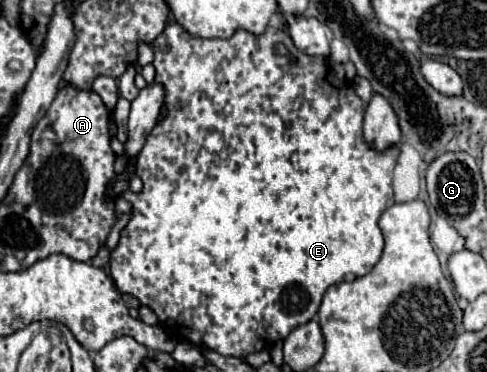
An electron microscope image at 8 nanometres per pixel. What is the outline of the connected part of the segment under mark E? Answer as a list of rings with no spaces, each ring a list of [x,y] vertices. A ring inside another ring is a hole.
[[[169,24],[165,32],[153,42],[153,52],[153,66],[157,70],[155,82],[165,86],[167,116],[157,122],[137,156],[135,174],[143,180],[143,192],[125,194],[125,198],[133,204],[133,218],[121,232],[119,246],[111,252],[111,276],[123,294],[133,294],[143,306],[149,306],[157,314],[159,326],[173,338],[185,338],[193,344],[207,346],[223,356],[243,356],[249,352],[259,352],[271,346],[275,340],[285,338],[299,324],[307,324],[311,318],[315,318],[321,306],[321,298],[329,286],[361,278],[379,262],[385,242],[377,222],[381,214],[395,204],[391,180],[393,168],[399,158],[399,148],[395,144],[379,152],[365,142],[363,100],[355,94],[353,86],[347,82],[339,82],[325,64],[325,58],[315,58],[299,52],[285,32],[267,28],[263,36],[253,36],[247,30],[237,30],[229,40],[205,40],[191,36],[179,24]],[[277,44],[283,44],[289,54],[277,54]]]

